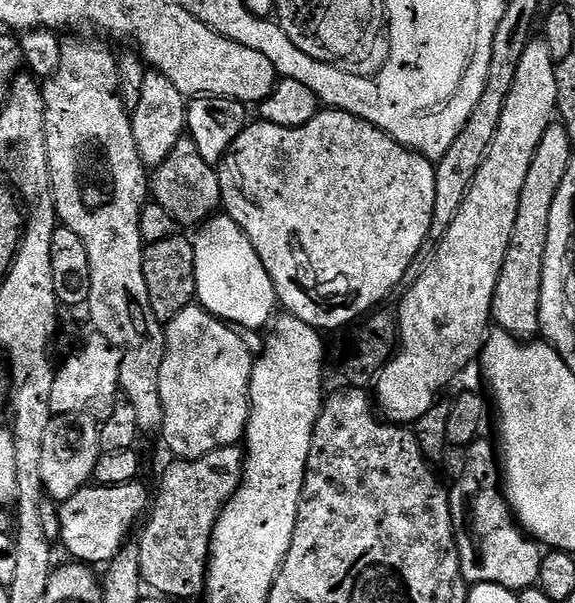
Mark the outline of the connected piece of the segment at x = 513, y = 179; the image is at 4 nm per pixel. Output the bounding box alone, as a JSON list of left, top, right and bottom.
[373,39,559,427]

